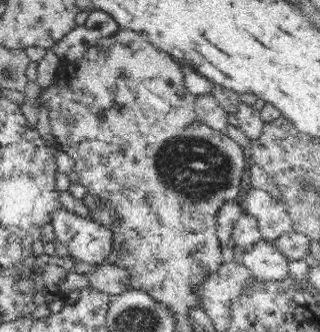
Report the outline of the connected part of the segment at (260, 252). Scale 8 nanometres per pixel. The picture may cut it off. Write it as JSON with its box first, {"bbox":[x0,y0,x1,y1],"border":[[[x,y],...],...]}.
{"bbox":[243,239,291,281],"border":[[[263,239],[243,255],[243,263],[253,277],[265,281],[288,277],[288,266],[291,264],[270,241]]]}

